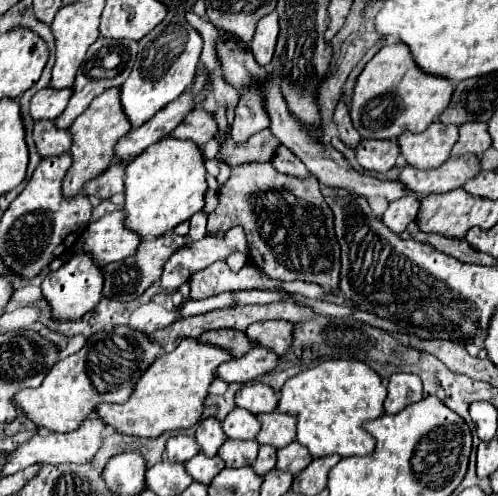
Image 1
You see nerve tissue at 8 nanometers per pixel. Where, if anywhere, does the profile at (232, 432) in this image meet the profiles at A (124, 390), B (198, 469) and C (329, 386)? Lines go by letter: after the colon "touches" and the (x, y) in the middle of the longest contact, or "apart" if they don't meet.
A: apart
B: apart
C: apart

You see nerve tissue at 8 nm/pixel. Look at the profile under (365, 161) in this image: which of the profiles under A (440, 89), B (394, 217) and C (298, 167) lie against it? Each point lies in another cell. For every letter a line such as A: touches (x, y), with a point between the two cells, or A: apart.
A: touches (379, 139)
B: apart
C: apart

